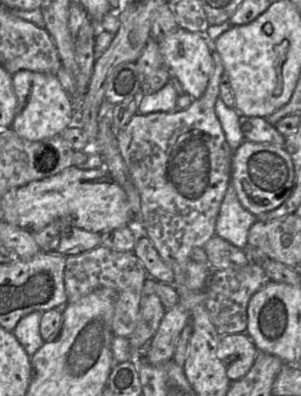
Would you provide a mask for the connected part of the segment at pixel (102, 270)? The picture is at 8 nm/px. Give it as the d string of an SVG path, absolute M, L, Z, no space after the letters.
M98 247L77 255L66 257L64 285L68 302L76 302L92 291L108 287L117 293L112 329L115 336L128 338L136 329L141 293L148 274L139 258L133 251L117 252L107 247Z

